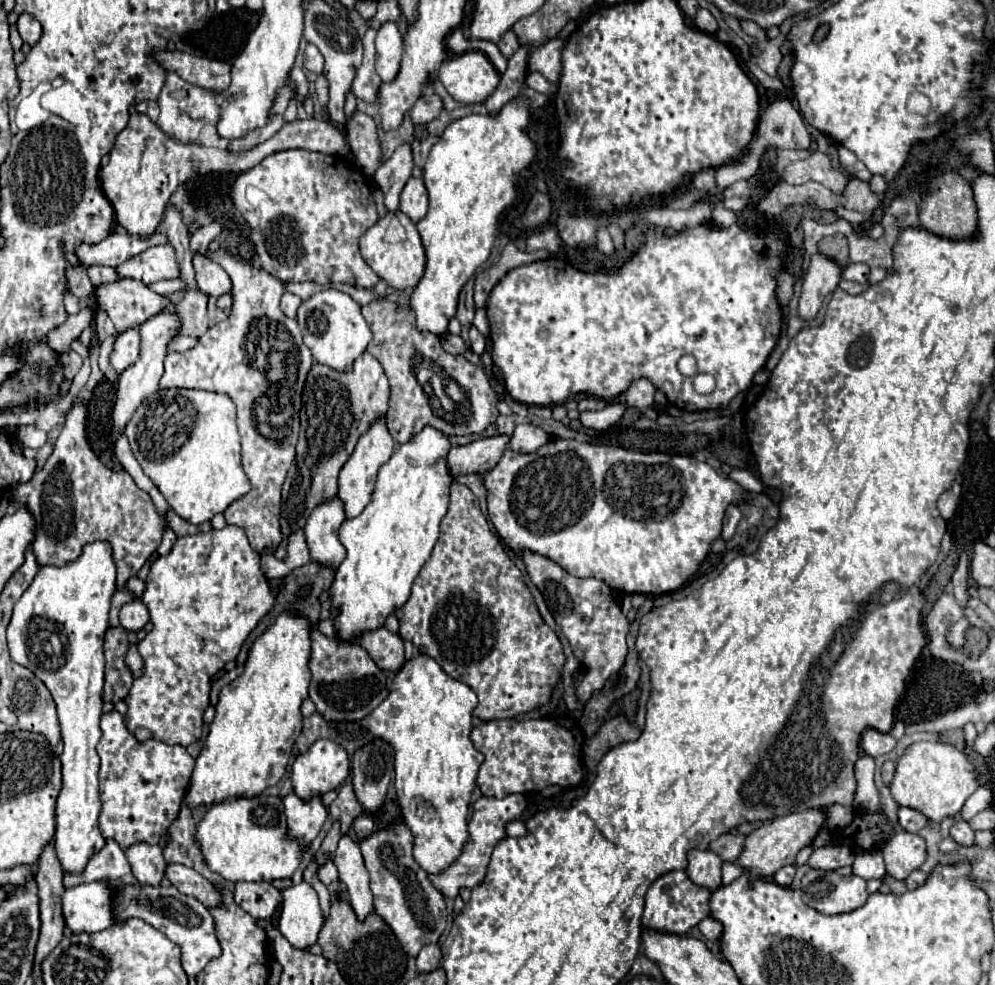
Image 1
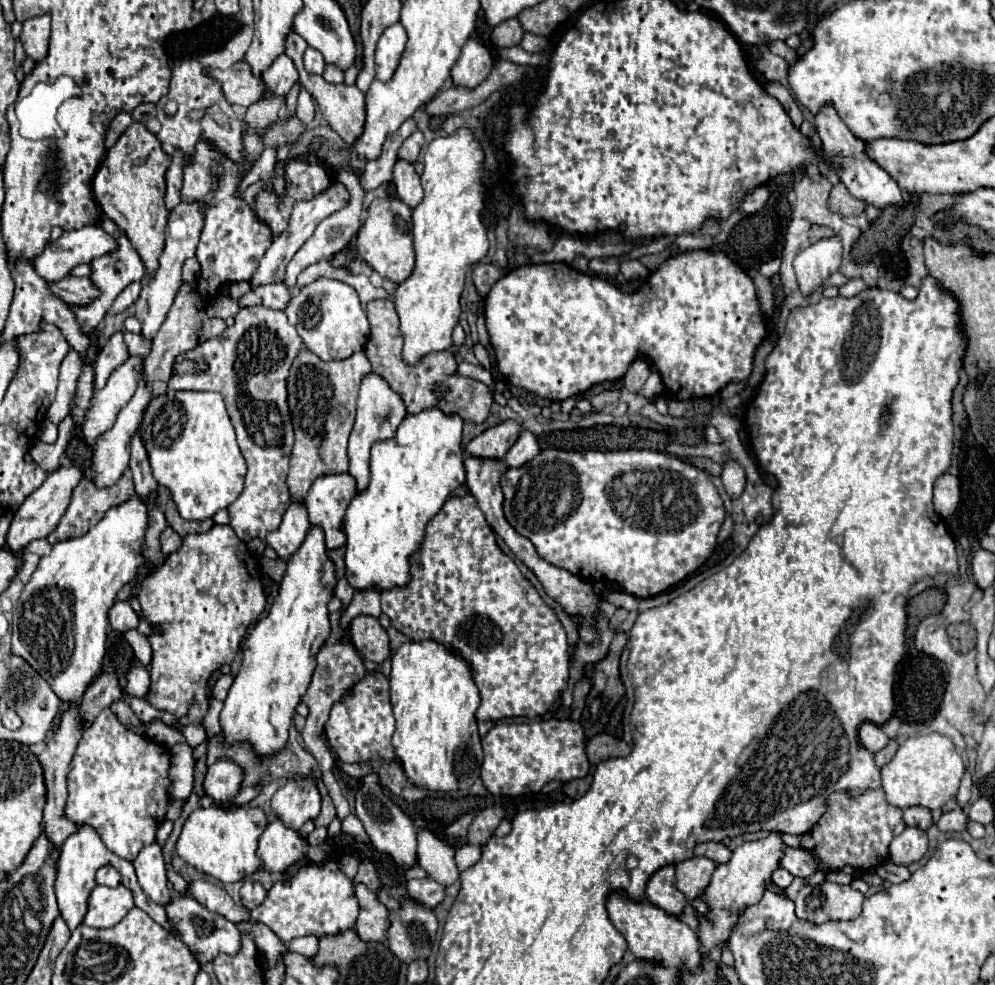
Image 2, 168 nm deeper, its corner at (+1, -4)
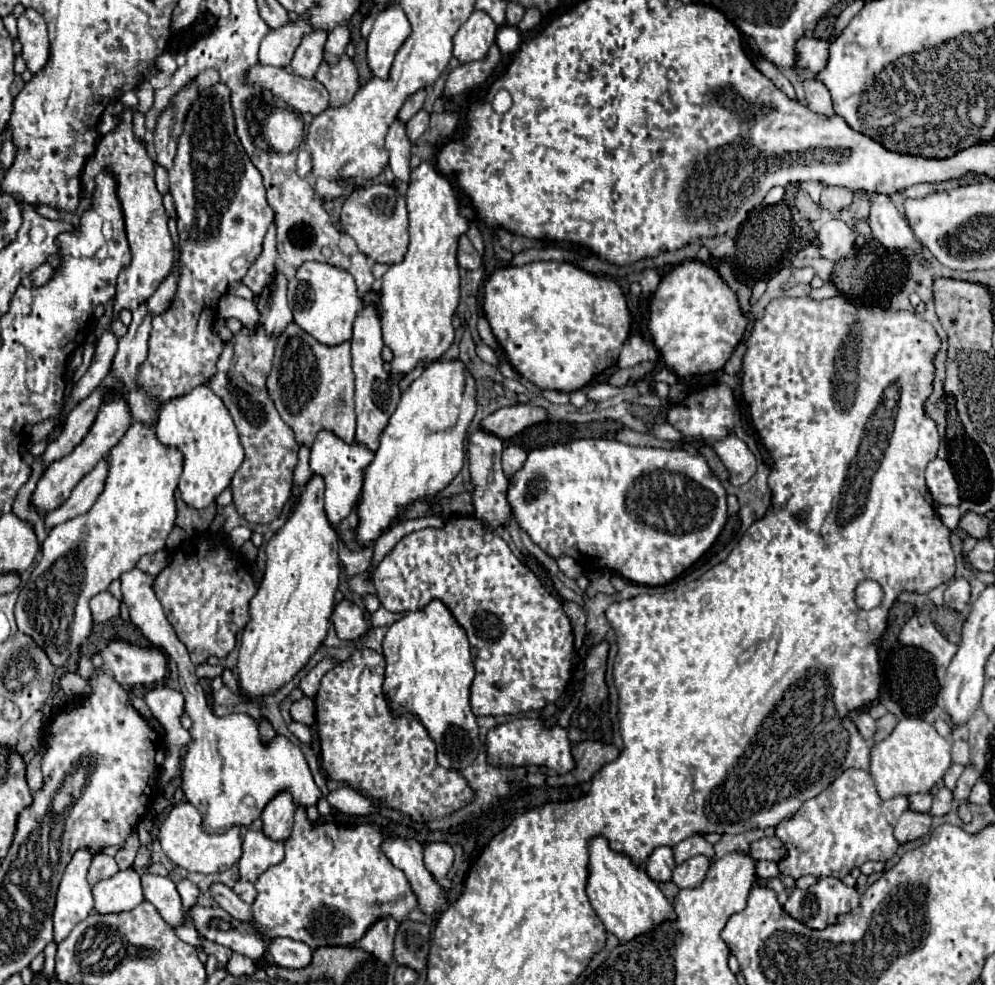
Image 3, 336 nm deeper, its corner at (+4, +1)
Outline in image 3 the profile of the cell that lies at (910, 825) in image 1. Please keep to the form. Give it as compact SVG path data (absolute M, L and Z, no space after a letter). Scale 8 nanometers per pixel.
M918 793L918 795L910 795L908 797L908 809L910 811L928 813L930 811L930 803L932 803L932 795L930 793Z

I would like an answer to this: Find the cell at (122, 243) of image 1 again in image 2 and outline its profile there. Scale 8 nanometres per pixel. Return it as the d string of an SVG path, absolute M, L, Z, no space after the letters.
M83 226L47 242L45 250L33 258L33 268L47 282L61 280L61 276L67 276L75 266L87 264L93 256L105 256L105 252L113 252L113 236L101 226Z

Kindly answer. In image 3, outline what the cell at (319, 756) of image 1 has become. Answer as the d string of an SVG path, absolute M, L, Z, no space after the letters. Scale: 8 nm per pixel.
M280 791L262 811L262 831L276 841L284 841L290 837L290 831L294 827L294 811L298 805L294 803L294 797L290 791Z

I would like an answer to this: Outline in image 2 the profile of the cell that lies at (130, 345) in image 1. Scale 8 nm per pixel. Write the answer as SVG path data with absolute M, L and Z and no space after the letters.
M115 332L107 344L103 346L103 350L99 352L99 358L93 364L93 384L95 388L103 388L105 380L109 378L109 372L113 372L113 368L117 368L117 364L121 364L121 360L125 360L125 356L129 356L129 350L123 342L123 332Z

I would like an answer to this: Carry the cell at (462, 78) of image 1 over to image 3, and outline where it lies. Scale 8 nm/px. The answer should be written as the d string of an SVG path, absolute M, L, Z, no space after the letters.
M474 11L470 19L454 35L456 59L462 65L484 59L490 45L496 39L496 31L498 31L496 23L484 11Z

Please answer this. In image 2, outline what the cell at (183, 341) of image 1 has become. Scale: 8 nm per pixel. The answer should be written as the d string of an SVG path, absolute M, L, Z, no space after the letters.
M125 332L125 344L129 348L129 352L141 352L141 356L149 356L149 348L151 348L151 342L149 340L141 340L139 334L131 334L131 332Z

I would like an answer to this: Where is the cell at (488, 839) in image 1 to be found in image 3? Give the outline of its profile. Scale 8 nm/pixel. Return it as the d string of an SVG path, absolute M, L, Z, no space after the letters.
M298 807L294 831L284 845L286 847L284 861L270 867L256 881L258 897L252 903L252 915L258 925L256 929L236 921L222 907L192 905L186 911L186 917L192 921L192 925L204 939L216 941L254 961L264 955L266 939L272 939L272 937L290 937L306 943L310 949L318 949L324 945L354 947L376 919L392 915L396 921L404 921L406 915L418 907L418 897L414 895L406 875L400 869L396 869L380 851L382 839L384 835L370 823L364 823L352 829L336 827L334 823L310 823L306 819L304 807Z

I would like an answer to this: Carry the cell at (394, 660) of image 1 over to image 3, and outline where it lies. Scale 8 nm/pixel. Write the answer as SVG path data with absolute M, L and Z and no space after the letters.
M344 599L334 607L332 623L336 627L336 633L340 639L360 639L370 631L370 621L366 619L364 611L350 599Z

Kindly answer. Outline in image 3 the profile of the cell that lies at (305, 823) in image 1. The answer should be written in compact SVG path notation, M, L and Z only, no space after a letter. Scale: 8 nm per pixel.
M248 829L244 835L244 855L238 863L240 877L254 883L268 867L284 859L284 841L274 841L262 829Z

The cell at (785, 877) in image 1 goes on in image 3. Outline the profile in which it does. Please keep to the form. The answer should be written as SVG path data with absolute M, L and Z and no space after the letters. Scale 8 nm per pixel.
M758 861L758 865L756 865L756 873L758 873L758 877L762 877L762 879L780 877L778 863L774 863L774 861Z

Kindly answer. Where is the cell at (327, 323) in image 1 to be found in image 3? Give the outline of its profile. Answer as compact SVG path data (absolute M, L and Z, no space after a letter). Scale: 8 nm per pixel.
M308 261L296 269L294 279L288 283L288 305L294 313L294 323L328 347L352 339L354 319L358 311L362 311L362 299L356 293L352 275L344 269L316 261Z

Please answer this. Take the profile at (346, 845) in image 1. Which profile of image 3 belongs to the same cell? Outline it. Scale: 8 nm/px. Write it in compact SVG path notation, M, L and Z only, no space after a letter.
M378 919L378 923L374 923L374 927L370 927L370 931L366 931L366 935L358 941L358 947L376 955L380 961L390 963L396 929L396 919Z

